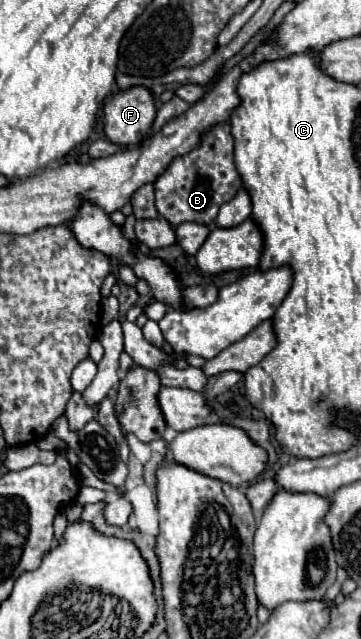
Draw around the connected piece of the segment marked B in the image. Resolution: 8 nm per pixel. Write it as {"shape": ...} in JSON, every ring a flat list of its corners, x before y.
{"shape":[[229,122,213,124,201,134,199,146,171,160,167,170,155,180,155,206,159,216,177,226,181,222,199,222,211,226,219,206,231,200,243,186,233,162,233,138]]}

